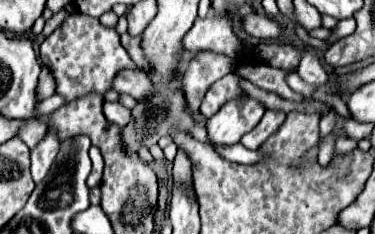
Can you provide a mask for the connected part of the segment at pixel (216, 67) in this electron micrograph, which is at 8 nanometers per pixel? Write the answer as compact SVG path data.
M198 52L198 56L186 66L186 72L182 78L188 104L194 110L198 110L208 86L230 72L234 72L232 58L222 56L222 54L214 54L214 52Z

